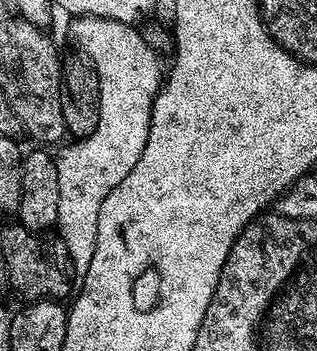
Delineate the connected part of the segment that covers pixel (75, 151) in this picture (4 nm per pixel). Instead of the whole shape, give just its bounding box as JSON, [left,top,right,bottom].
[56,17,162,271]

